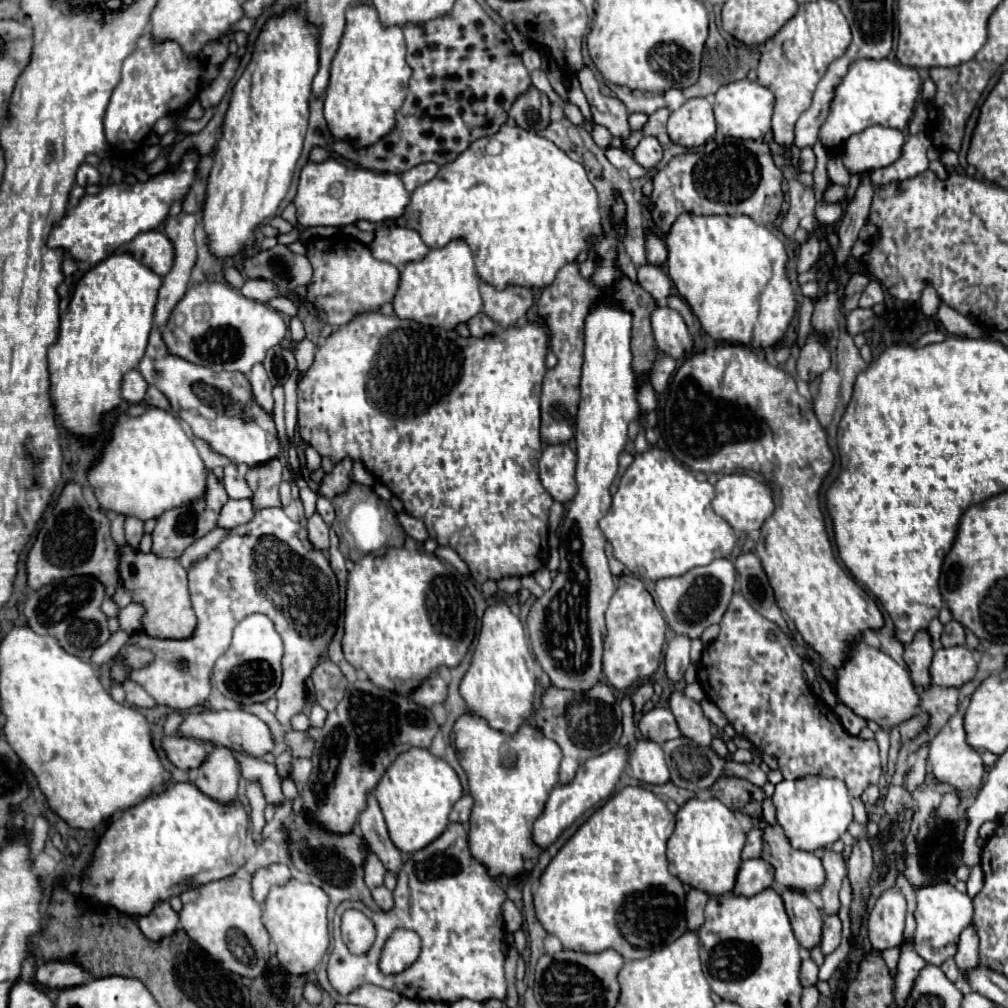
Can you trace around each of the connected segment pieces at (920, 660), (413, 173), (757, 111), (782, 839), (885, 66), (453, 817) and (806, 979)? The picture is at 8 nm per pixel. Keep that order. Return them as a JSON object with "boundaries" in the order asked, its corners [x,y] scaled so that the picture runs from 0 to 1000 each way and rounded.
{"boundaries":[[[[913,627],[909,629],[907,637],[901,639],[897,643],[897,657],[903,665],[903,673],[905,679],[919,685],[923,681],[923,669],[921,669],[921,661],[925,655],[925,641],[923,641],[923,631],[921,627]]],[[[421,161],[421,163],[417,163],[417,165],[411,165],[411,167],[403,169],[401,173],[397,173],[397,177],[399,177],[399,181],[401,181],[401,187],[403,187],[405,190],[411,190],[415,185],[423,183],[425,179],[429,179],[431,173],[433,173],[433,169],[435,169],[435,163],[431,163],[431,161]]],[[[738,77],[738,79],[724,81],[724,83],[716,85],[710,91],[708,115],[710,115],[710,121],[716,127],[718,135],[752,139],[752,137],[758,137],[764,131],[764,119],[766,119],[766,111],[768,111],[768,101],[770,101],[770,97],[760,85]]],[[[746,812],[746,815],[748,815],[748,821],[756,823],[756,853],[760,853],[768,861],[770,875],[774,875],[780,881],[788,881],[796,885],[806,885],[817,877],[817,861],[812,849],[808,849],[806,845],[786,841],[782,831],[778,829],[776,819],[762,817],[758,812]]],[[[883,58],[847,60],[839,75],[833,79],[833,83],[827,89],[821,117],[813,127],[815,143],[819,145],[819,149],[831,147],[841,135],[865,123],[875,123],[891,129],[899,127],[905,117],[913,85],[915,85],[915,79],[909,67],[897,65],[891,60],[883,60]]],[[[458,790],[448,806],[446,806],[446,815],[454,815],[458,819],[464,819],[464,810],[466,810],[466,802],[468,802],[468,792],[466,790]]],[[[798,950],[796,952],[796,960],[794,960],[794,974],[796,978],[806,978],[812,972],[812,956],[806,950]]]]}

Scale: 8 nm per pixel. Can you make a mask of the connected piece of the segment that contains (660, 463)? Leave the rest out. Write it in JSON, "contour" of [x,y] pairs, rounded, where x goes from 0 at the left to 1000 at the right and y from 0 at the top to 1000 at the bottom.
{"contour":[[[645,444],[629,452],[629,458],[619,468],[613,488],[607,492],[603,510],[595,516],[601,536],[609,544],[609,552],[633,573],[655,575],[663,571],[677,571],[690,562],[700,562],[708,554],[722,554],[730,542],[730,528],[706,506],[708,482],[692,478],[685,466],[669,456],[669,452],[655,444]]]}

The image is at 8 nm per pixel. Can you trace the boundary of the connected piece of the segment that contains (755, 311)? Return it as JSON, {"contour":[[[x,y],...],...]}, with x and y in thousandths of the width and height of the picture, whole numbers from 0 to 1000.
{"contour":[[[679,210],[661,232],[661,246],[663,272],[667,280],[671,278],[671,288],[681,296],[700,331],[708,337],[742,341],[748,345],[768,343],[776,335],[788,313],[790,298],[778,270],[782,258],[779,244],[764,227],[750,222],[744,214],[692,214]]]}

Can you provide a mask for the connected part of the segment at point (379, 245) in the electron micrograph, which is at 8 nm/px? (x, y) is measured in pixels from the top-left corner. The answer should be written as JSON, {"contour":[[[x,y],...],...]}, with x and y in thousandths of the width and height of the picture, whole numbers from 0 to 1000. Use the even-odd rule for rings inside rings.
{"contour":[[[377,220],[371,228],[367,250],[371,256],[387,260],[395,268],[399,268],[403,260],[421,256],[421,252],[425,250],[425,244],[419,240],[413,228]]]}

